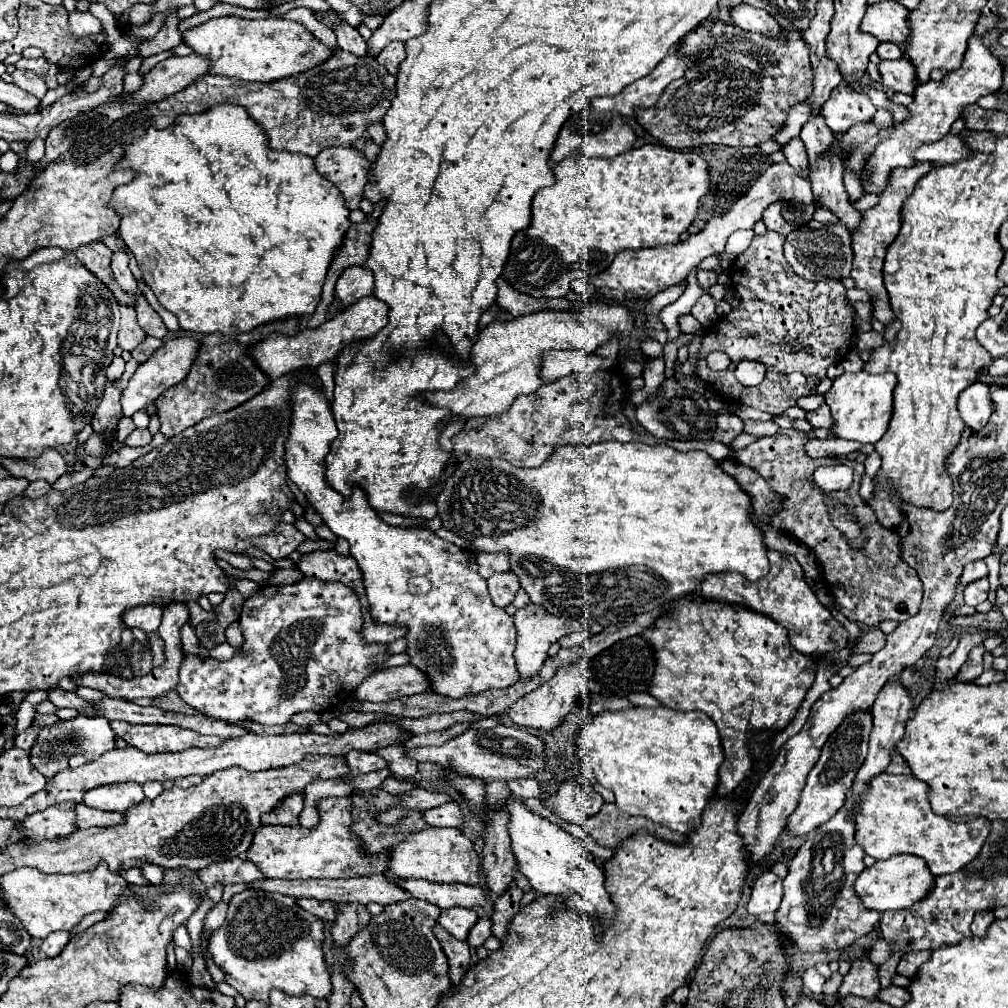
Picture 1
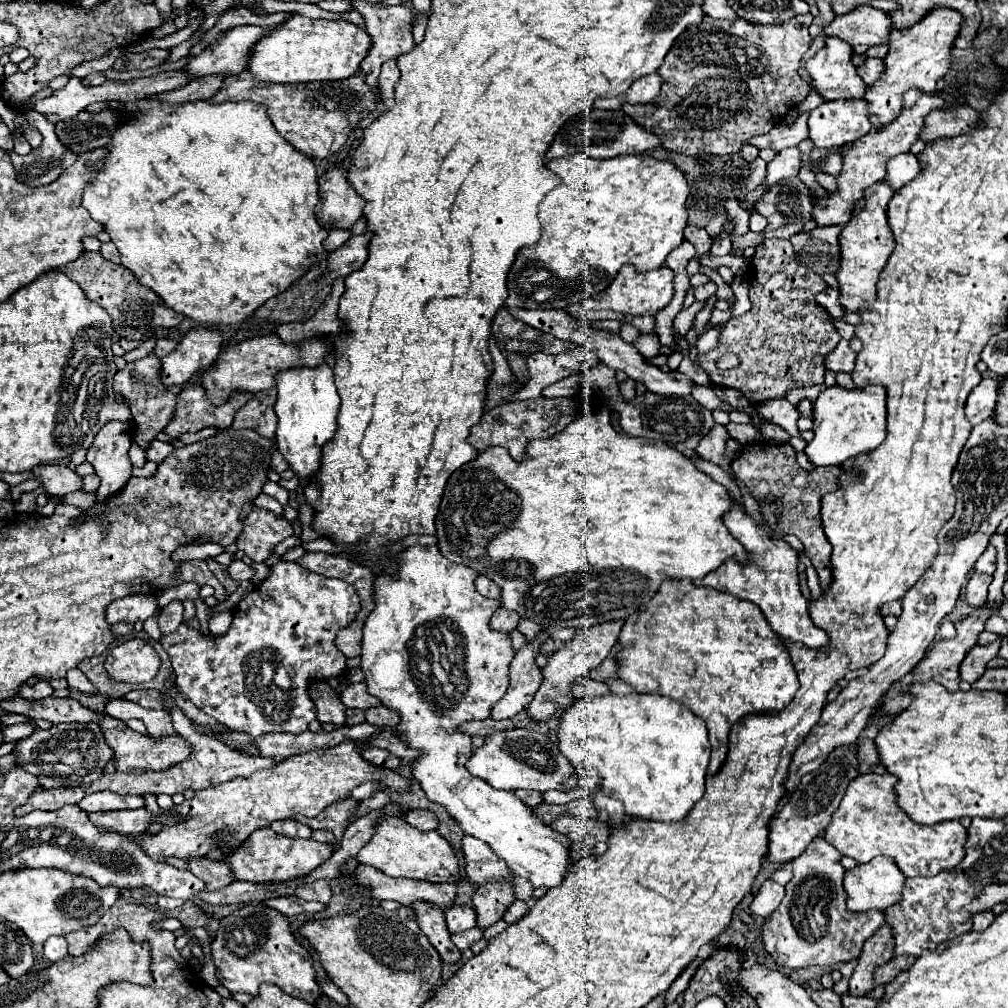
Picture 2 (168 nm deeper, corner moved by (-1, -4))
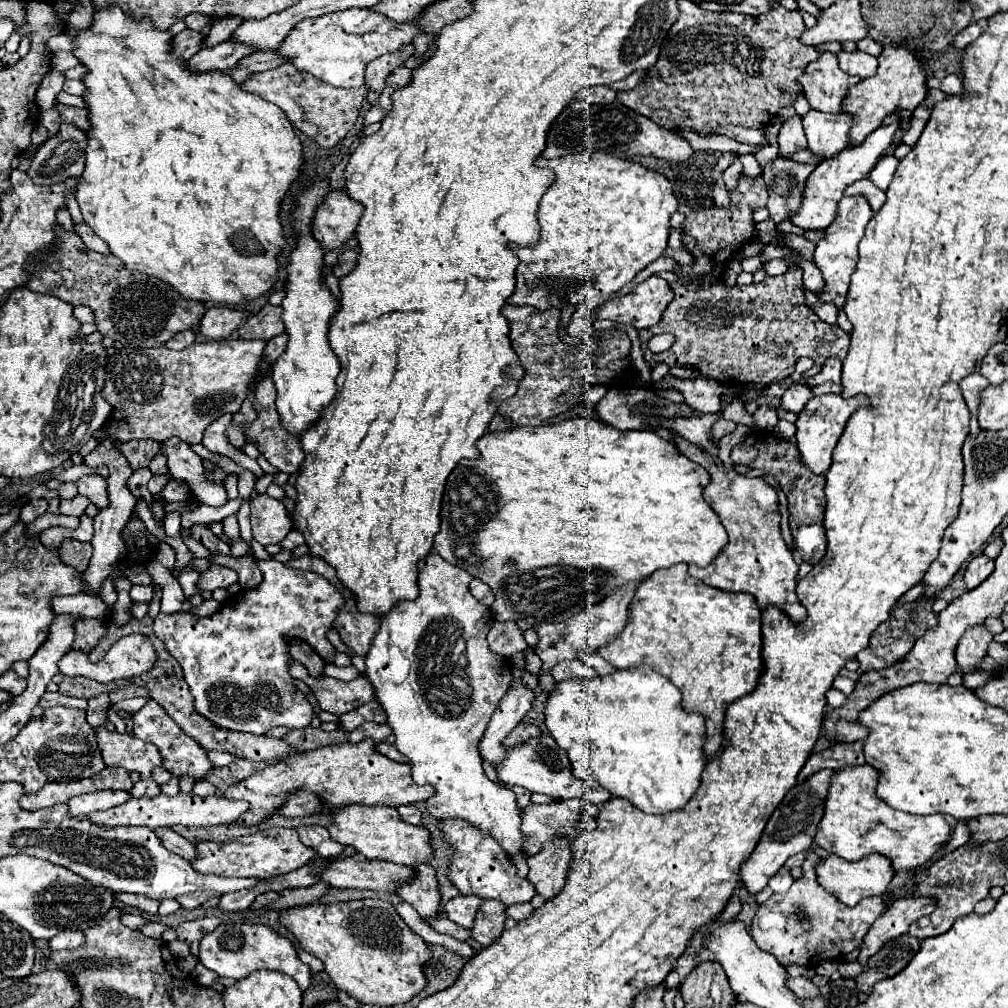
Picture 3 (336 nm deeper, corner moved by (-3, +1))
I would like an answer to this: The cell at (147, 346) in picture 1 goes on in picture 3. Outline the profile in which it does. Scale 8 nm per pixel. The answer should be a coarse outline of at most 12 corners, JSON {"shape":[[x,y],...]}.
{"shape":[[193,330],[175,334],[167,348],[183,350],[197,340]]}

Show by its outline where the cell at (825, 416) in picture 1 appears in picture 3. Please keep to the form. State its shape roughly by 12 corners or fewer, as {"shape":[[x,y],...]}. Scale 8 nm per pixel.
{"shape":[[795,382],[781,398],[781,406],[799,412],[813,398],[807,384]]}

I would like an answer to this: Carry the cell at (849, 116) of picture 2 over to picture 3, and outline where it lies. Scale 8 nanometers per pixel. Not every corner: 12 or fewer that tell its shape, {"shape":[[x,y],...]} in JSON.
{"shape":[[809,110],[807,150],[833,158],[849,146],[851,116]]}

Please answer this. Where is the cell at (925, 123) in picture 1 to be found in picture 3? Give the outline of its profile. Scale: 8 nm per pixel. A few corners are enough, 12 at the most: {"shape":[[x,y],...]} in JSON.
{"shape":[[897,114],[809,174],[791,222],[825,230],[849,184],[891,148]]}

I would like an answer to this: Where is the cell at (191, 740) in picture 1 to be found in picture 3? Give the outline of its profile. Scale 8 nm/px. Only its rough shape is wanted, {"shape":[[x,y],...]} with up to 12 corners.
{"shape":[[95,726],[105,766],[151,776],[159,750],[127,732]]}

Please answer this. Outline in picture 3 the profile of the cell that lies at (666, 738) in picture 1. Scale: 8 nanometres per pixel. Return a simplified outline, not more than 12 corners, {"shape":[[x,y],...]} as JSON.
{"shape":[[649,666],[557,682],[543,714],[577,778],[683,808],[703,716]]}

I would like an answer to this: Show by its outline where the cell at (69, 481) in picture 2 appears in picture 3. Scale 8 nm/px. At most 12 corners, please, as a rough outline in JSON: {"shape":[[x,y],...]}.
{"shape":[[101,476],[77,480],[81,496],[99,510],[107,508],[107,480]]}

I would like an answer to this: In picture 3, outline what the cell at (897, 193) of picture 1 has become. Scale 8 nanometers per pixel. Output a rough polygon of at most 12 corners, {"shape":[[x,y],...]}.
{"shape":[[861,196],[839,202],[817,242],[821,302],[841,308],[857,244],[873,216]]}

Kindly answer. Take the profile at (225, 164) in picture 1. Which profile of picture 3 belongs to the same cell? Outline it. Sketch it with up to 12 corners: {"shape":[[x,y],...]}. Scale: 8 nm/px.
{"shape":[[117,4],[87,68],[83,220],[235,306],[277,282],[303,164],[279,106]]}

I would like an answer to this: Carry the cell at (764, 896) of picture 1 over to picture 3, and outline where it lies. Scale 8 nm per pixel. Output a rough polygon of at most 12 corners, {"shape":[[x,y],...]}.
{"shape":[[787,866],[769,880],[773,892],[787,892],[793,884]]}

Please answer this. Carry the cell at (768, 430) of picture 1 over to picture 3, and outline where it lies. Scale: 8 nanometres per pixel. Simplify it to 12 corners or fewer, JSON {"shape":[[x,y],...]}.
{"shape":[[723,416],[711,426],[711,442],[717,446],[725,434],[735,430],[735,424]]}

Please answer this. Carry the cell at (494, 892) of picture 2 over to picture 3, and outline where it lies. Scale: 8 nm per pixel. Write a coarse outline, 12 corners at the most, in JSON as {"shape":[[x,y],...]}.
{"shape":[[483,902],[471,940],[483,948],[499,940],[505,906]]}

